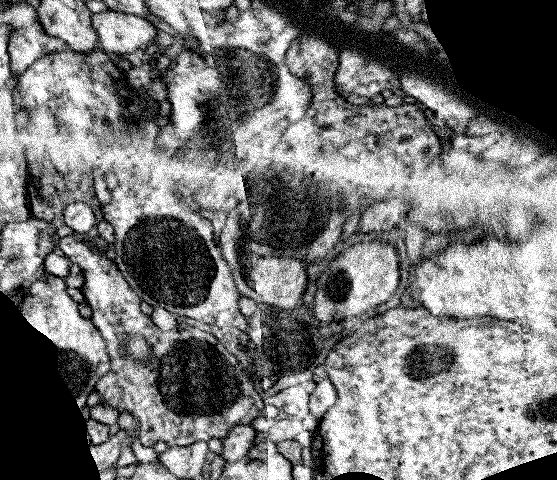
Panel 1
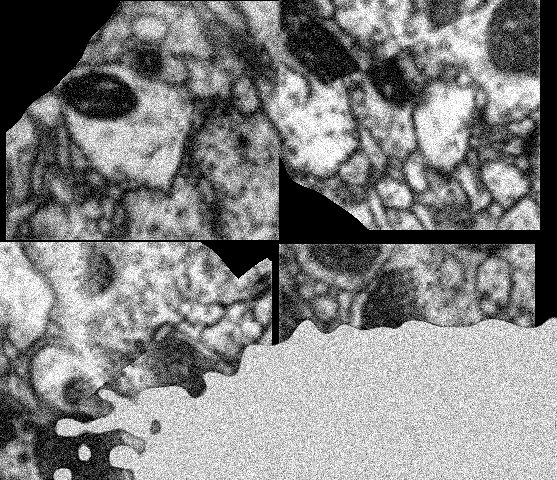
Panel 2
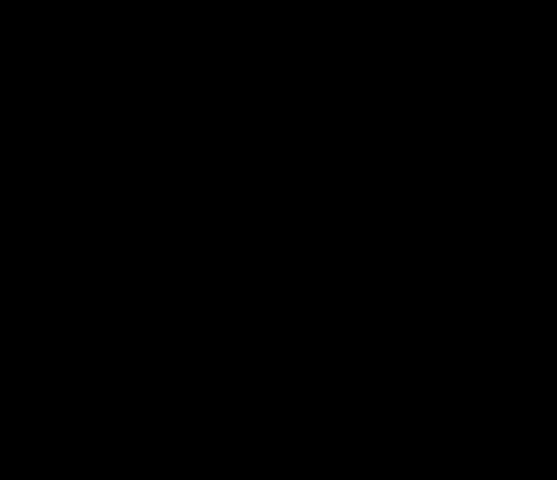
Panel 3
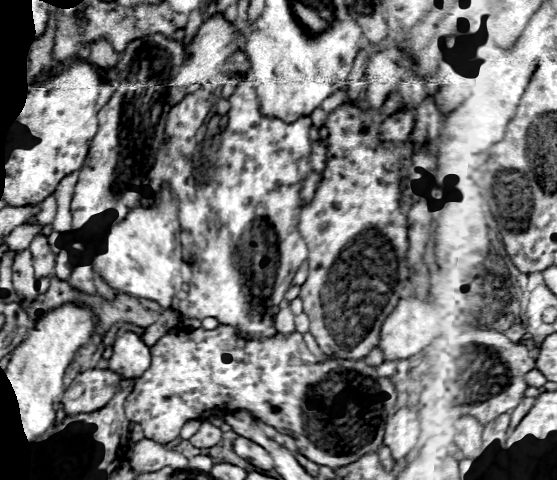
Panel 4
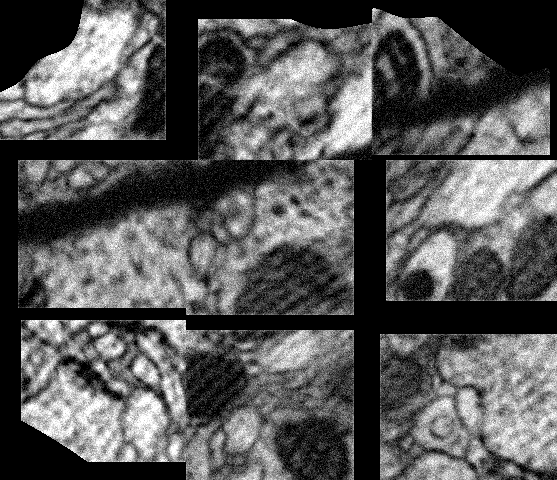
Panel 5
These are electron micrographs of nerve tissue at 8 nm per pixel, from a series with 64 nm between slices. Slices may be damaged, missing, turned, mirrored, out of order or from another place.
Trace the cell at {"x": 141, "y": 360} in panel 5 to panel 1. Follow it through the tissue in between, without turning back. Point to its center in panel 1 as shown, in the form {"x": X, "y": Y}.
{"x": 78, "y": 217}

